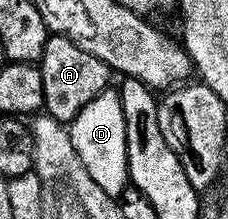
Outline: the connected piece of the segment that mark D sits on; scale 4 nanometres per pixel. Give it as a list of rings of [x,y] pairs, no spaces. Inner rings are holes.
[[[114,88],[102,89],[81,111],[69,122],[69,132],[73,147],[85,163],[93,183],[105,191],[105,195],[118,198],[128,188],[127,140],[125,139],[125,111],[121,111],[121,99]]]

